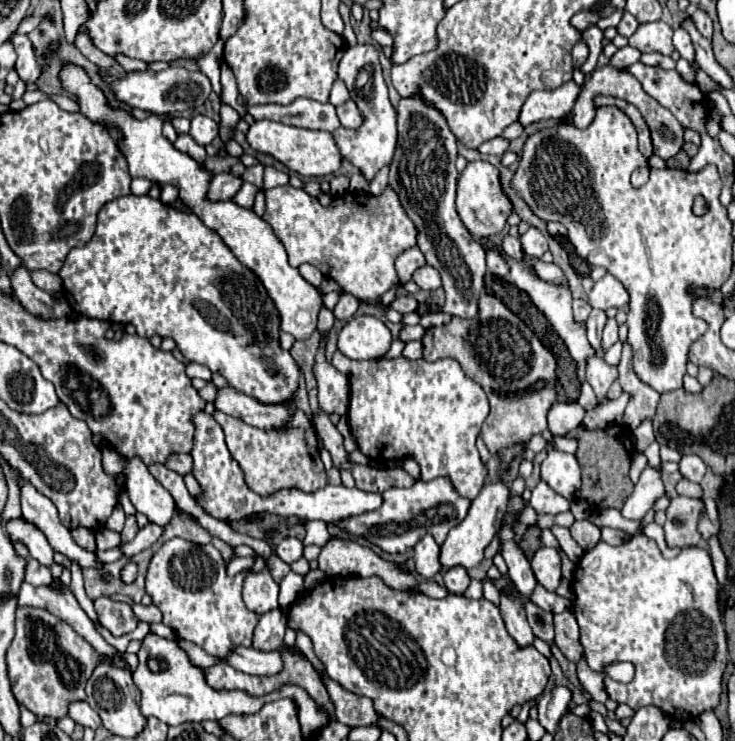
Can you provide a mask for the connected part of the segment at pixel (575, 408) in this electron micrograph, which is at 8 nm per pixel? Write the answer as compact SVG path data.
M554 403L548 415L548 429L552 435L568 435L584 417L584 409L578 403Z

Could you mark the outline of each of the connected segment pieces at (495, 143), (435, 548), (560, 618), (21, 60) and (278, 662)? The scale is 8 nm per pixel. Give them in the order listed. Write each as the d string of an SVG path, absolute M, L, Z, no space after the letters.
M496 137L496 139L491 139L484 142L484 145L478 149L480 153L494 153L494 155L502 155L508 147L508 141L504 141L502 137Z
M432 535L422 537L418 541L418 545L414 547L414 563L416 563L418 575L424 579L432 579L434 575L438 575L442 571L440 545L434 541Z
M570 609L554 615L554 629L556 629L556 645L568 657L568 661L578 663L582 659L582 645L578 643L578 621Z
M14 35L12 41L14 41L16 55L18 55L16 73L20 75L22 81L36 83L38 77L40 77L40 73L44 71L44 67L38 63L38 55L36 55L30 39L26 35Z
M236 647L230 655L224 657L228 665L248 675L278 675L284 669L284 659L280 651L260 651L252 647Z

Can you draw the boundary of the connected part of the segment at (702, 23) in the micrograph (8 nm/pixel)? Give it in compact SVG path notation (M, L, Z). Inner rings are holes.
M696 9L696 13L692 15L692 21L694 21L696 29L698 29L706 39L712 39L712 21L710 21L710 17L708 17L702 9Z

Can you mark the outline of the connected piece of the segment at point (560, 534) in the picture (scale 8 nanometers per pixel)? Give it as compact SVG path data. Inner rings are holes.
M554 525L554 527L552 527L552 533L554 533L554 537L558 539L562 551L568 555L568 559L574 561L574 563L578 563L578 561L582 559L584 551L582 551L582 547L572 539L568 527L558 527L558 525Z

